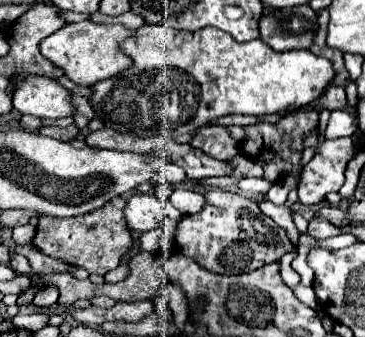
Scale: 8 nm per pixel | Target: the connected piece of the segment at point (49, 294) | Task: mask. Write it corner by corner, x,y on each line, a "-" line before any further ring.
47,286
45,290
41,290
41,292
35,296
33,304
35,304
35,306
41,306
41,308
49,308
49,306
53,306
53,304
57,302
57,298
59,298
59,292
57,292
57,288
53,288
53,286

